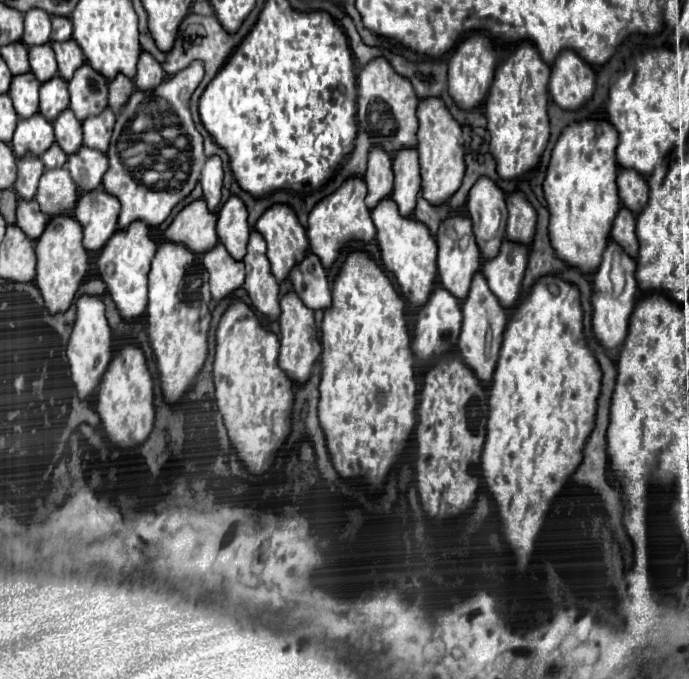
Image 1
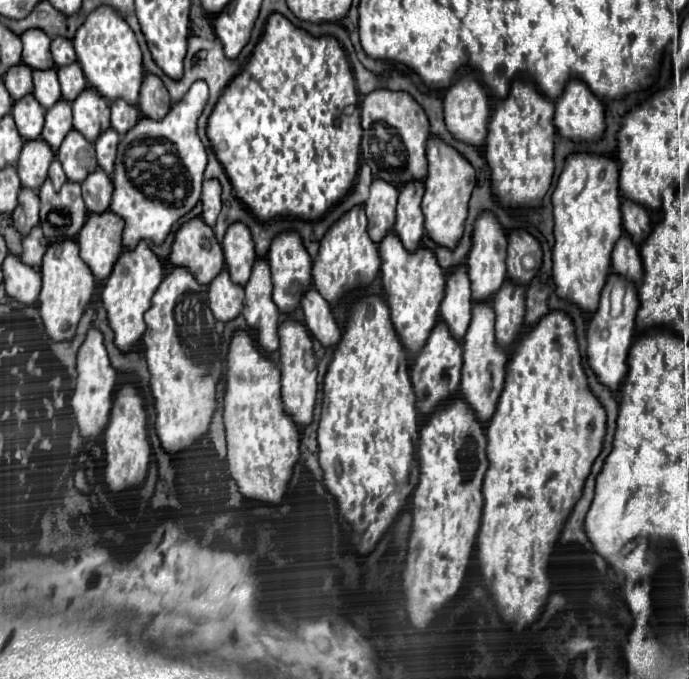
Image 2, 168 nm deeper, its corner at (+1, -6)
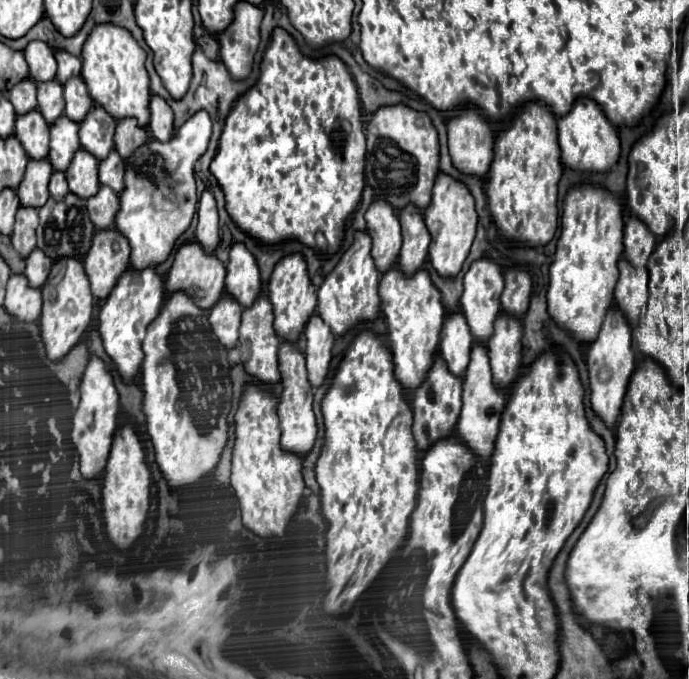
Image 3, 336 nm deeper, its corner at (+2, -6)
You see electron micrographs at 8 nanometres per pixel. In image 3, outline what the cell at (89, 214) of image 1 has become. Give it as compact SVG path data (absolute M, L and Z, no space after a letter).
M116 228L98 230L84 258L84 270L90 278L92 294L98 300L104 300L118 282L120 274L128 270L128 266L130 266L128 240Z

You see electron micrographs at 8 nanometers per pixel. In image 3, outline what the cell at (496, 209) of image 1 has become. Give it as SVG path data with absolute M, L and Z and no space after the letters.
M484 256L484 258L478 258L470 264L468 272L464 274L464 294L460 298L460 308L462 308L462 314L466 316L466 322L472 330L472 336L476 340L488 340L490 338L492 324L494 324L496 316L500 314L502 290L504 290L504 276L502 276L502 266L498 262Z

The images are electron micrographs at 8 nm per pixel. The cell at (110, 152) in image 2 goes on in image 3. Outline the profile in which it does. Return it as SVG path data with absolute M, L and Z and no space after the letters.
M112 150L104 160L100 160L98 166L98 176L100 184L110 186L114 192L122 190L122 170L124 170L124 160L116 150Z

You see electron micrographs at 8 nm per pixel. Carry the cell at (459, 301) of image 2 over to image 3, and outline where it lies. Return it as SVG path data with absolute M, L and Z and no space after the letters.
M460 310L448 312L444 326L442 326L442 340L440 340L440 354L446 360L452 374L462 376L470 362L474 336L468 328L468 322Z

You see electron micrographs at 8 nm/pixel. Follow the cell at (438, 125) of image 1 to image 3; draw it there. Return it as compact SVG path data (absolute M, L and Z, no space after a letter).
M440 170L434 180L432 200L428 208L424 208L424 222L432 236L432 242L430 242L432 266L436 268L440 276L456 276L470 252L470 246L476 234L476 224L478 224L478 214L474 210L474 198L468 186Z

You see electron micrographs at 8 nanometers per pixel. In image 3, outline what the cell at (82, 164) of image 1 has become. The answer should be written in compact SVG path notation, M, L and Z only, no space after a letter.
M100 186L100 190L86 200L86 208L96 230L110 228L114 224L114 214L118 212L118 194L108 186Z

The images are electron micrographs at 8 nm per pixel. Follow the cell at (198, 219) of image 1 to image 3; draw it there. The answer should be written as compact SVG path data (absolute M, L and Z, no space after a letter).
M188 242L180 246L174 256L174 264L166 280L166 290L168 294L176 290L184 290L188 296L192 296L198 302L198 306L210 308L224 292L224 278L226 278L226 266L216 258L216 254L206 252L200 242Z

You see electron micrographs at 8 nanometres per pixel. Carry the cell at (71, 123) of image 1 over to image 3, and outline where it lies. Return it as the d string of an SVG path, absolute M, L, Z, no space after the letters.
M84 148L76 150L72 156L70 166L66 168L66 178L70 192L78 194L80 198L90 198L98 192L98 160Z

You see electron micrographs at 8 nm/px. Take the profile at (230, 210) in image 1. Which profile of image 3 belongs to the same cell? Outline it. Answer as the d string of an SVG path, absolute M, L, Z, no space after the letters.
M242 242L232 244L230 260L226 264L226 292L234 296L244 308L248 308L252 306L260 290L262 290L262 282L260 282L256 258Z

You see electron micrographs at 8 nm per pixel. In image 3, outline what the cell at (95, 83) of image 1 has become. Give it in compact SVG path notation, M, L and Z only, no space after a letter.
M96 104L80 122L82 148L94 154L98 160L106 158L106 154L114 148L114 128L116 120L102 106Z

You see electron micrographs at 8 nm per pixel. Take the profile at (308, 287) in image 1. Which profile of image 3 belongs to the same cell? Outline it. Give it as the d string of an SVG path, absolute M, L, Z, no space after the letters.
M312 314L306 324L306 366L308 378L314 386L320 386L328 374L328 364L332 358L334 334L330 326L318 316Z

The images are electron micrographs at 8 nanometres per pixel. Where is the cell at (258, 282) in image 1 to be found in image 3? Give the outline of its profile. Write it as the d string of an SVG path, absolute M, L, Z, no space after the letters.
M260 292L256 302L242 312L240 358L242 358L248 374L252 374L252 376L256 376L256 378L260 378L262 382L268 382L268 384L274 384L274 382L280 380L280 372L278 372L278 346L280 346L280 338L278 338L276 330L272 328L272 322L274 322L272 304L268 300L268 294Z

